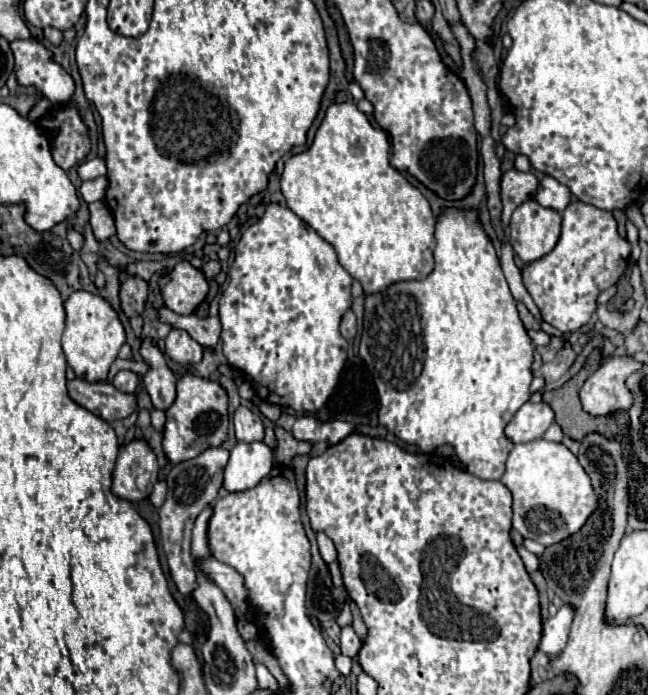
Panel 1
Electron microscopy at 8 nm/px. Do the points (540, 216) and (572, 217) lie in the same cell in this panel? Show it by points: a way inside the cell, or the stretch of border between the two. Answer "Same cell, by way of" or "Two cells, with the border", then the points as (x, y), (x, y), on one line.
Two cells, with the border (522, 264), (536, 261), (536, 259), (544, 257), (546, 253), (550, 253), (550, 251), (554, 249), (561, 235), (561, 214)

